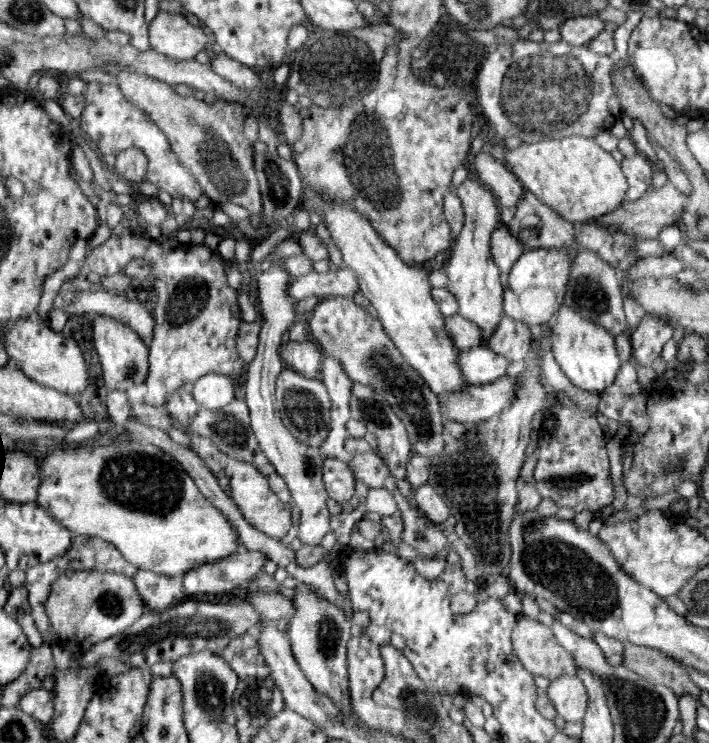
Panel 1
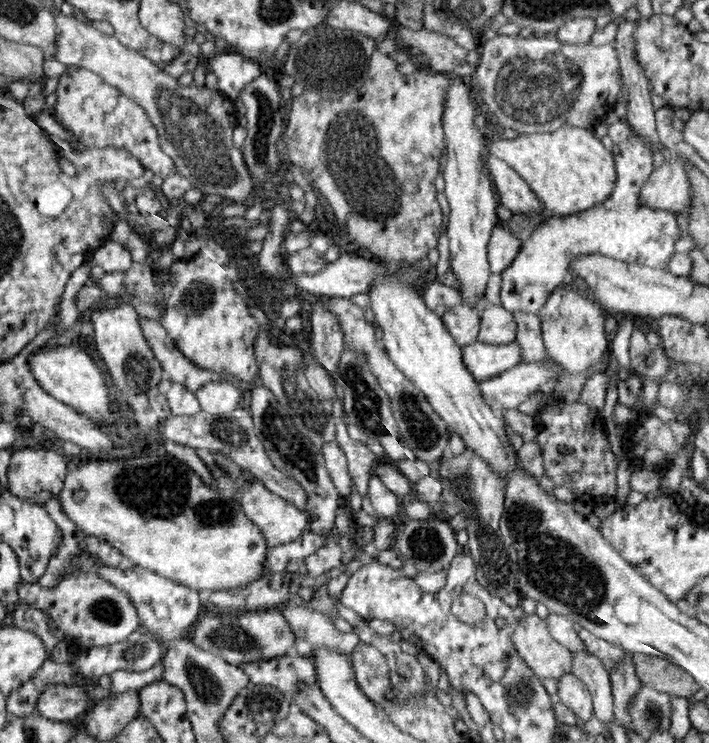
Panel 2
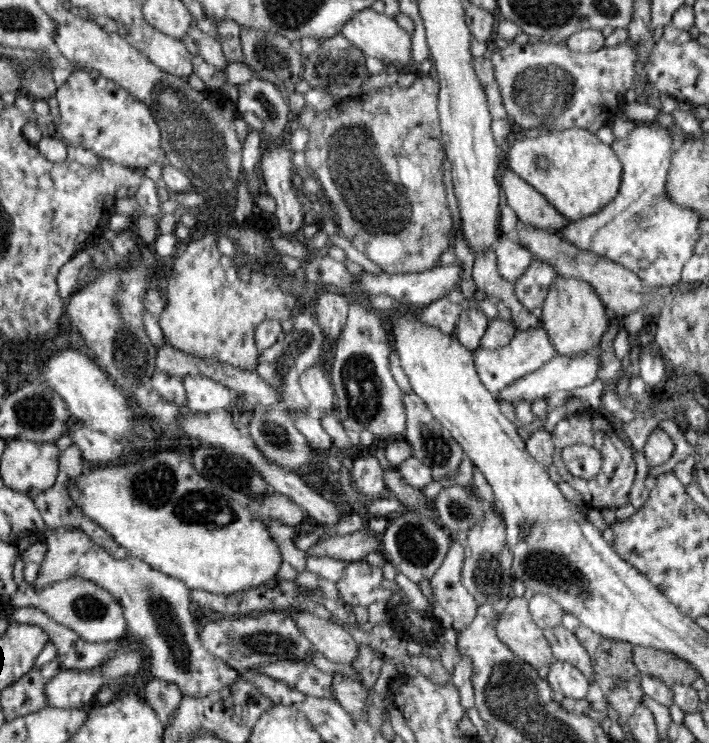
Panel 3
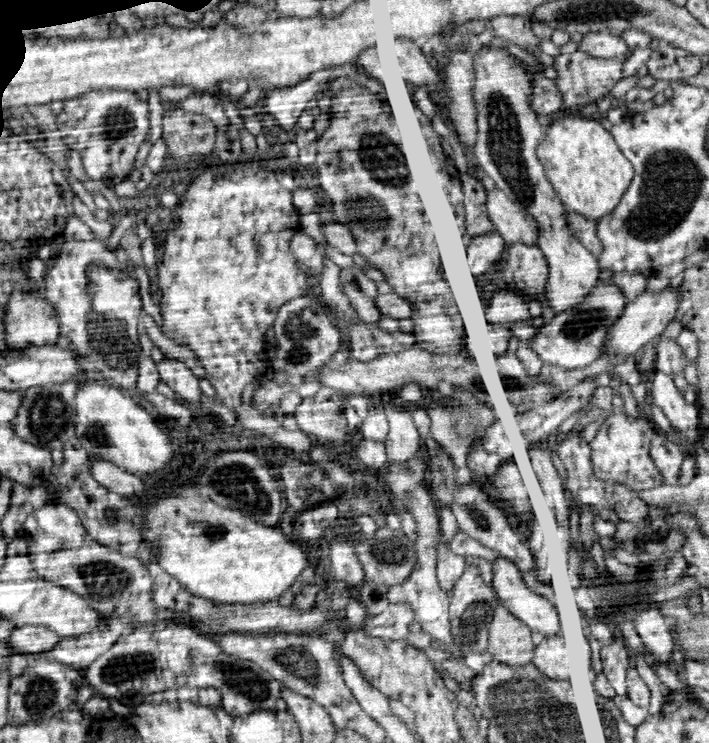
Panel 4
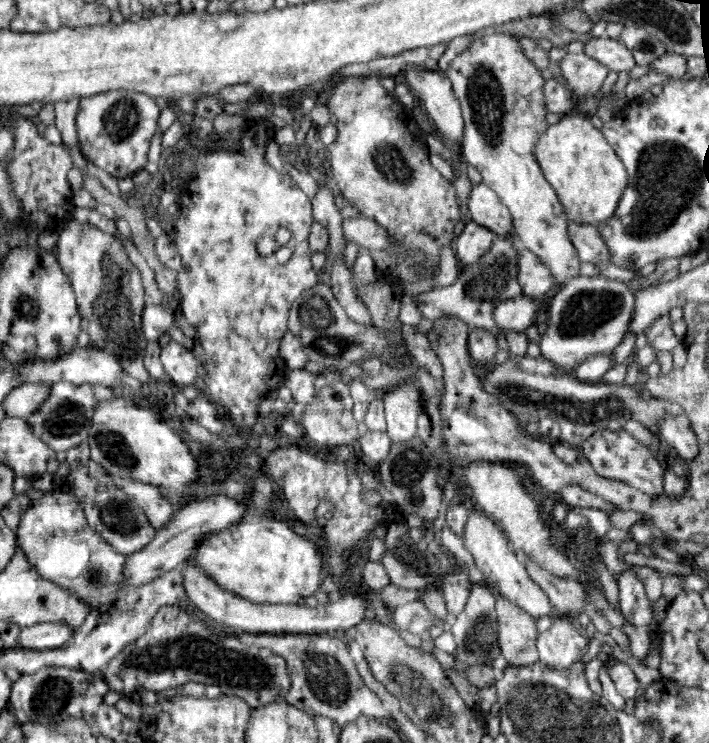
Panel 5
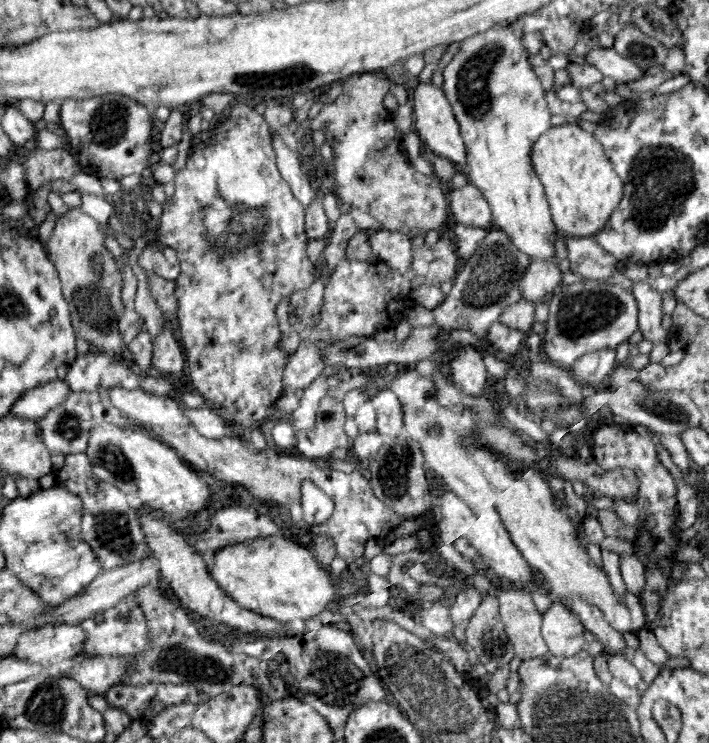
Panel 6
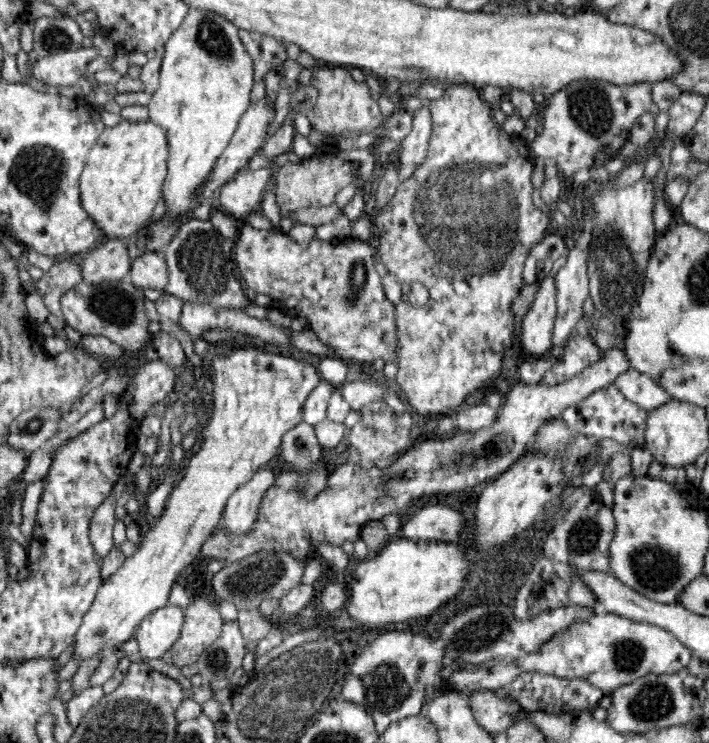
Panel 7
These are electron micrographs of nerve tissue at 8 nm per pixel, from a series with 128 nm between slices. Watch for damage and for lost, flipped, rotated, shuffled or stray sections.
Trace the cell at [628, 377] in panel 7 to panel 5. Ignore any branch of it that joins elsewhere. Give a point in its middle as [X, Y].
[24, 401]

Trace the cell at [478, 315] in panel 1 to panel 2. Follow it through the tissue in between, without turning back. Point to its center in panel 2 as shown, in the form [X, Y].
[472, 212]

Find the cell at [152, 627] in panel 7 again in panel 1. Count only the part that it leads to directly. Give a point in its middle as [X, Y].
[570, 697]

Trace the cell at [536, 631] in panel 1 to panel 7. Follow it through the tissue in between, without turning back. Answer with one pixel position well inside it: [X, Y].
[200, 625]

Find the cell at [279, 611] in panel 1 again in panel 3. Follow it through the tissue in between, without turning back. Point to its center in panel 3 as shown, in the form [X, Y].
[337, 645]

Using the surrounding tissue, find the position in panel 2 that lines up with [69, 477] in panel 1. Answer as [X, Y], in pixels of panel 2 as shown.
[76, 483]

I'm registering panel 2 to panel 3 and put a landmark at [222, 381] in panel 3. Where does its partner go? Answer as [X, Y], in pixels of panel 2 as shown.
[229, 387]

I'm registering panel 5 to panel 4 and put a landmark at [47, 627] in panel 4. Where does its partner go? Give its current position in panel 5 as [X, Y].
[54, 625]

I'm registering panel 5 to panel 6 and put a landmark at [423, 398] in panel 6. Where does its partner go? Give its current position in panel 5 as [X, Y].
[431, 392]

